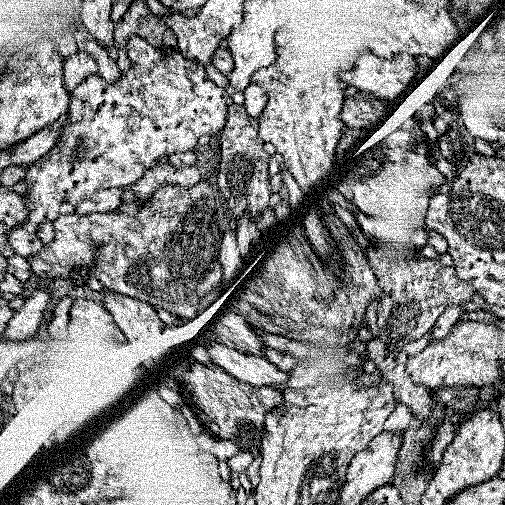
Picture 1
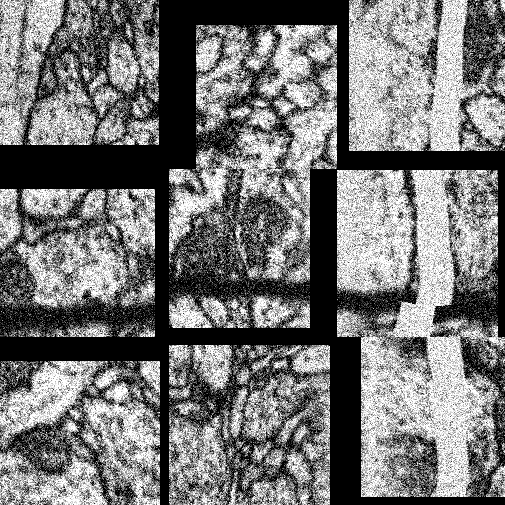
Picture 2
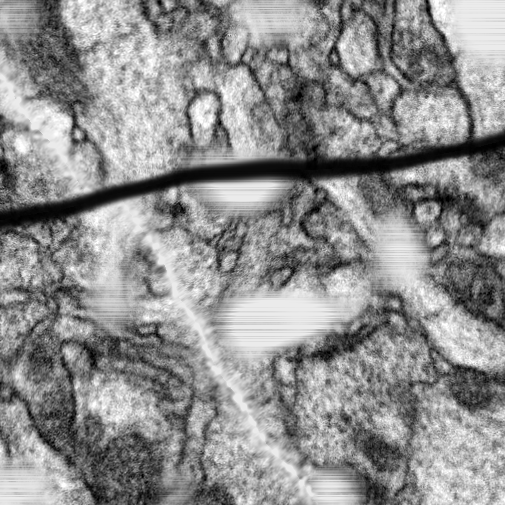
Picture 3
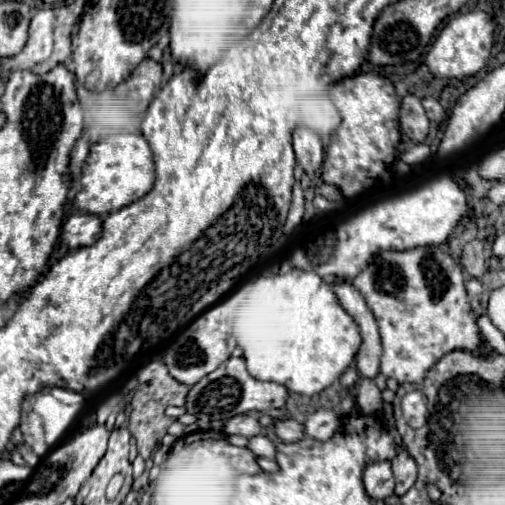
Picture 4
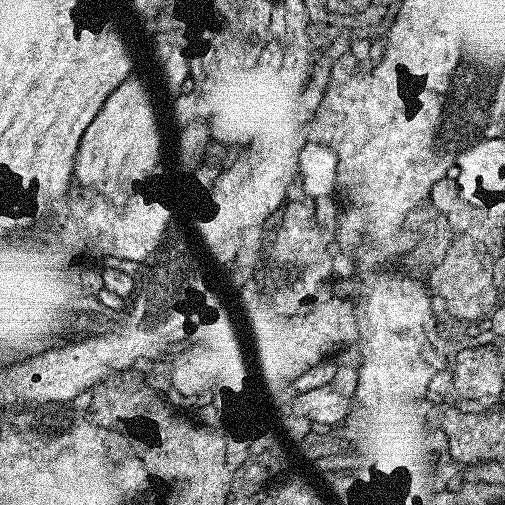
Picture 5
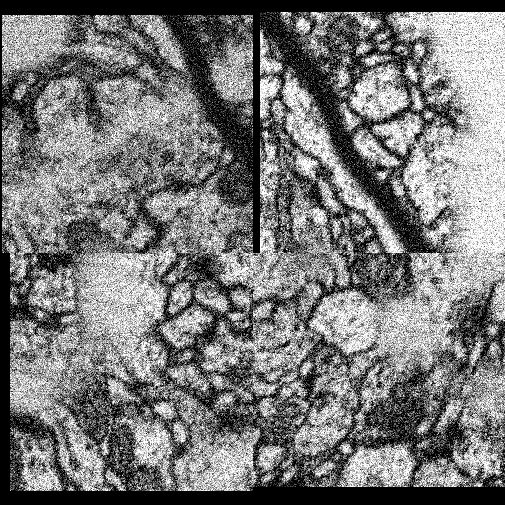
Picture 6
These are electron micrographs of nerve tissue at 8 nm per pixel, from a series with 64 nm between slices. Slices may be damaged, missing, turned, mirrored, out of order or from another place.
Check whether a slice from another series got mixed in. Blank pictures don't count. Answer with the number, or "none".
4

